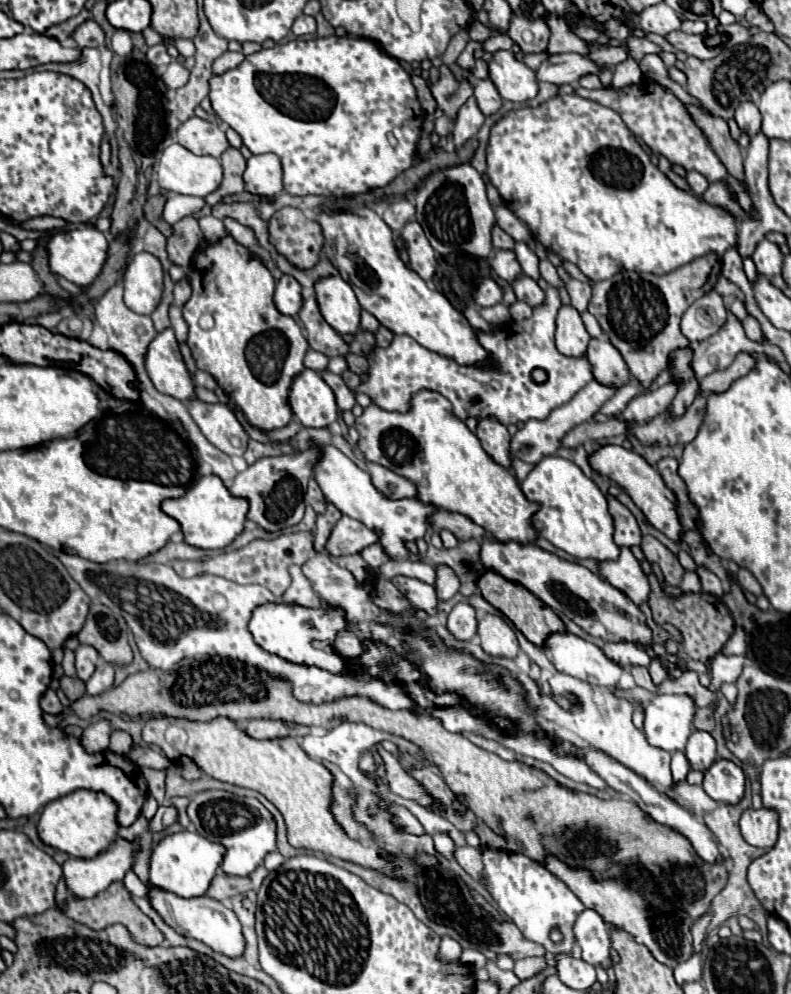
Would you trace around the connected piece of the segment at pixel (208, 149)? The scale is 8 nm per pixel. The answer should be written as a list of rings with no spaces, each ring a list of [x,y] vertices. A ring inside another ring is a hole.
[[[192,116],[190,120],[182,122],[176,132],[178,144],[188,148],[194,154],[208,154],[220,158],[220,154],[230,146],[226,134],[218,128],[216,122]]]

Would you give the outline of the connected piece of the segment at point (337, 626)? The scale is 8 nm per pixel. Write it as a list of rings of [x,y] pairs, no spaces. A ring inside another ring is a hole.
[[[264,604],[258,606],[250,620],[250,632],[254,640],[266,650],[276,656],[282,656],[290,662],[298,664],[310,664],[324,668],[328,672],[342,672],[344,660],[332,650],[332,642],[340,630],[346,630],[348,622],[344,618],[342,610],[336,608],[302,608],[302,606],[286,606],[286,604]],[[312,642],[322,642],[320,648],[314,648]]]

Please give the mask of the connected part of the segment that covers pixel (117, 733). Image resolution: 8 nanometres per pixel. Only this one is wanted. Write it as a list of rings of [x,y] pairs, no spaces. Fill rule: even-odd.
[[[112,730],[110,734],[110,750],[118,754],[126,754],[132,748],[132,738],[124,730]]]

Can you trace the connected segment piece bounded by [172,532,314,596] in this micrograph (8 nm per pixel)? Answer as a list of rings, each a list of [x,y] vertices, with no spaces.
[[[298,532],[298,534],[280,534],[274,540],[252,540],[250,544],[246,544],[244,548],[232,550],[232,552],[224,552],[214,556],[208,562],[196,562],[196,560],[174,560],[172,566],[174,570],[182,576],[182,578],[192,578],[198,576],[200,572],[206,574],[216,574],[222,576],[230,582],[236,584],[262,584],[266,588],[270,588],[276,596],[284,594],[284,590],[290,586],[290,574],[288,568],[292,564],[302,566],[308,556],[312,554],[312,542],[314,542],[314,534],[312,532]]]

